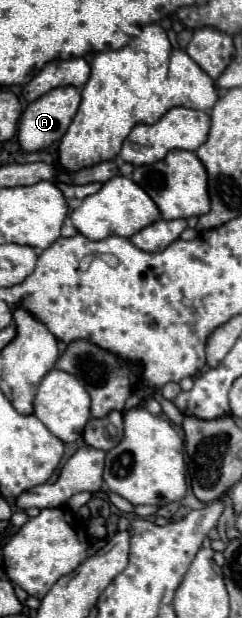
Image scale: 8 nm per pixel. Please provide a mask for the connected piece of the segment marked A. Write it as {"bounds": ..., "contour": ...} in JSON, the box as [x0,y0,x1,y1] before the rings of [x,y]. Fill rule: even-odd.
{"bounds":[18,85,80,153],"contour":[[[72,85],[68,87],[56,87],[52,91],[48,91],[46,95],[42,95],[40,99],[36,99],[34,103],[30,103],[20,119],[20,127],[18,127],[18,143],[26,153],[34,153],[40,149],[50,147],[52,143],[60,141],[62,135],[66,133],[66,129],[70,127],[76,111],[80,107],[80,91]]]}

